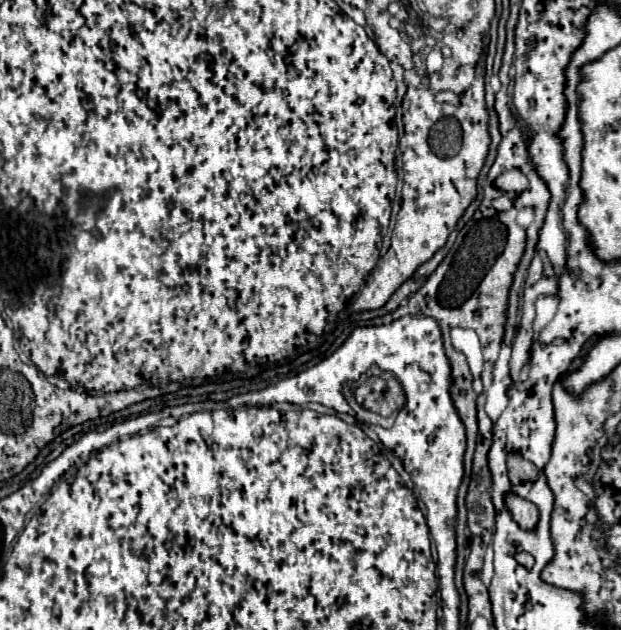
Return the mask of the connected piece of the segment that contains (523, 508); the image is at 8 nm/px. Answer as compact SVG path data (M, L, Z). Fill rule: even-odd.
M506 494L506 508L510 510L512 518L518 522L520 528L534 528L538 522L538 508L518 494Z

